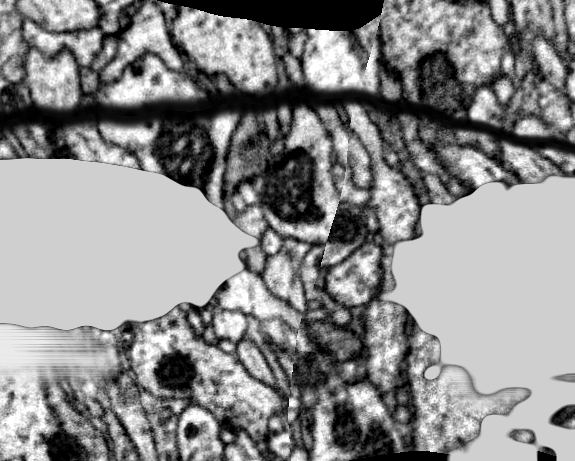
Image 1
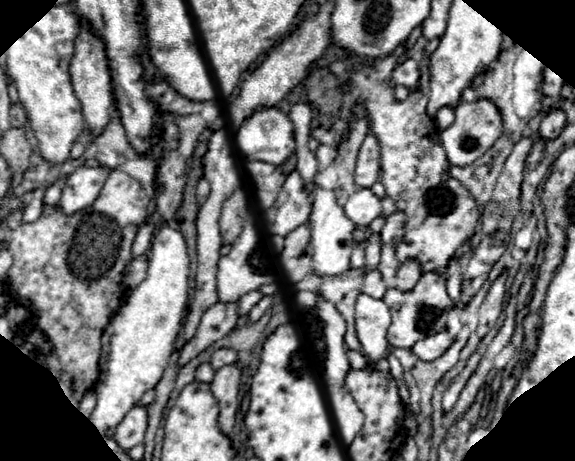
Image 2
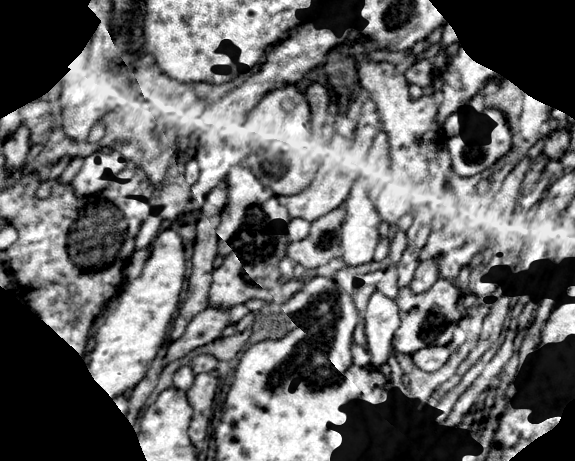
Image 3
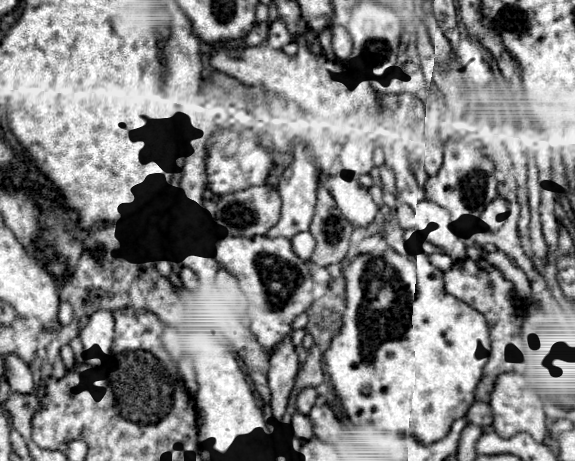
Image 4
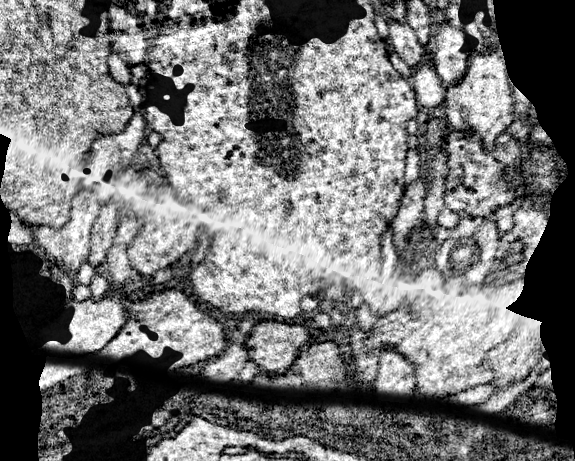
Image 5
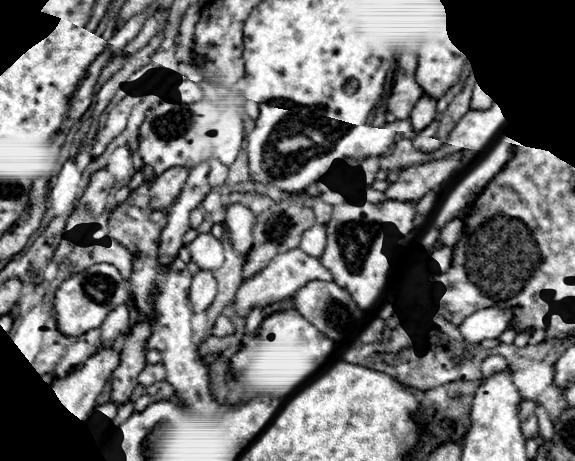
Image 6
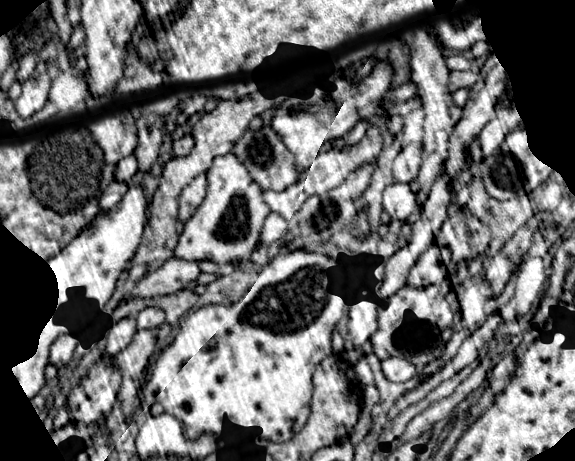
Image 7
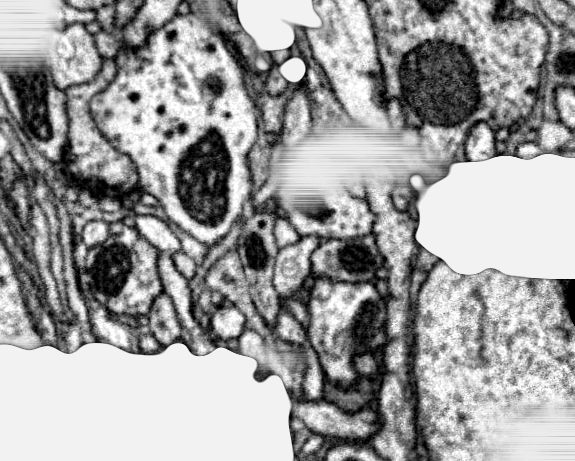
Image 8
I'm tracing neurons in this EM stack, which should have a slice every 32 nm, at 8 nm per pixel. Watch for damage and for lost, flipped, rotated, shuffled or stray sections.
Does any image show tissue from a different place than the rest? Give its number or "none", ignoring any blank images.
5

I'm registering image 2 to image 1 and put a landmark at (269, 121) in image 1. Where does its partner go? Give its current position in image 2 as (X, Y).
(262, 309)

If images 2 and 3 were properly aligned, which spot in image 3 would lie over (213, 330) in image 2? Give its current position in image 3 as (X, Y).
(198, 337)

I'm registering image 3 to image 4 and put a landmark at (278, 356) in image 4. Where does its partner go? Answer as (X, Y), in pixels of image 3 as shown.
(215, 311)

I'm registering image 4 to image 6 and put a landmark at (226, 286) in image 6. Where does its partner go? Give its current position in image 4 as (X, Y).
(323, 146)

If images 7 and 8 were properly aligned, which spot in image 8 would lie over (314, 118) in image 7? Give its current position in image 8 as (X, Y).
(352, 321)

